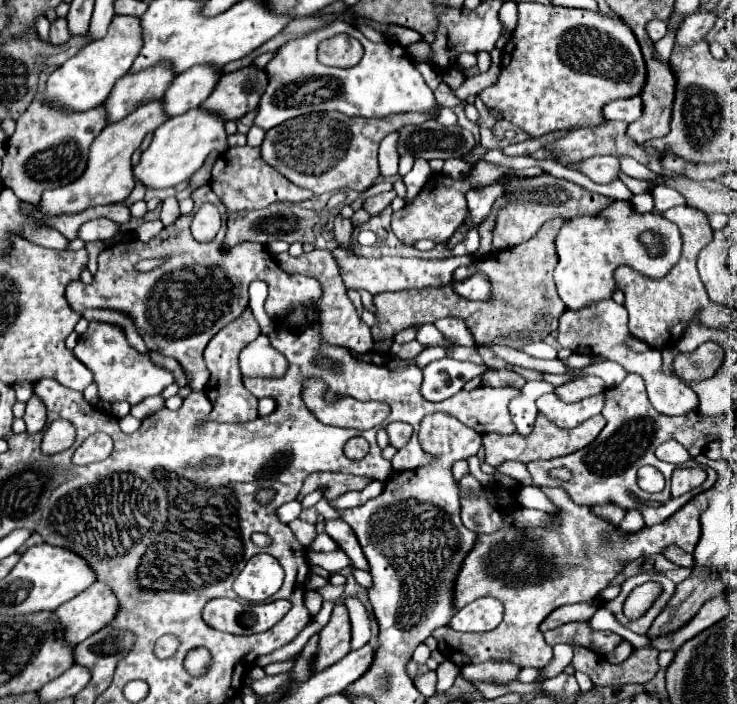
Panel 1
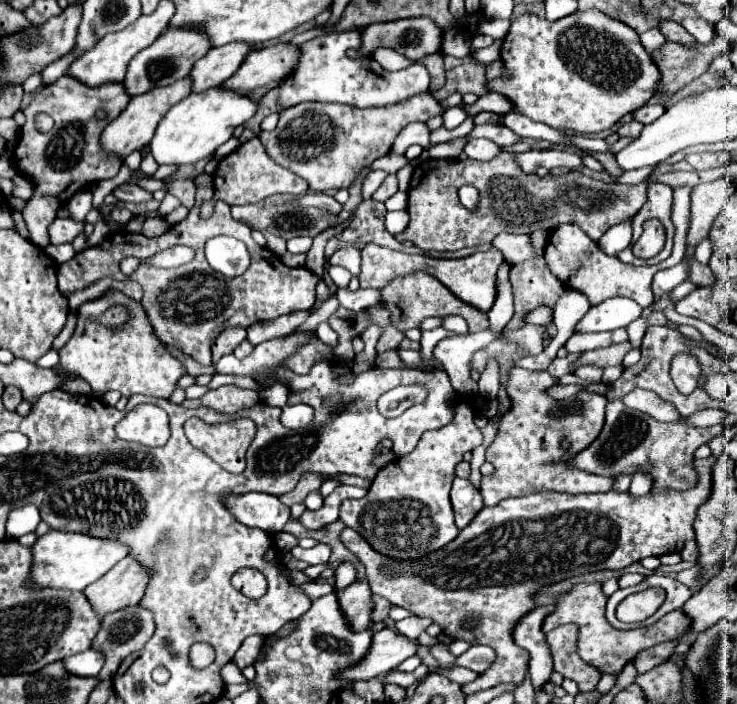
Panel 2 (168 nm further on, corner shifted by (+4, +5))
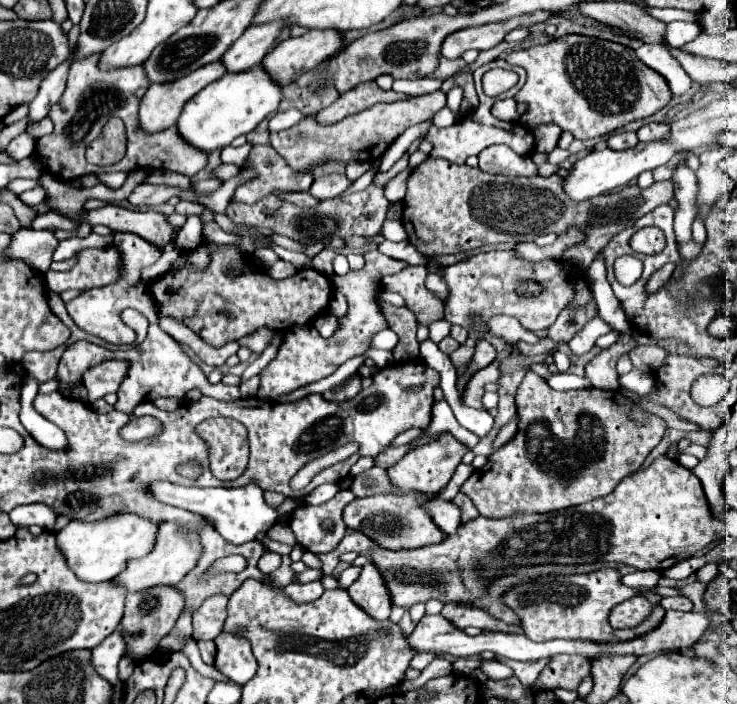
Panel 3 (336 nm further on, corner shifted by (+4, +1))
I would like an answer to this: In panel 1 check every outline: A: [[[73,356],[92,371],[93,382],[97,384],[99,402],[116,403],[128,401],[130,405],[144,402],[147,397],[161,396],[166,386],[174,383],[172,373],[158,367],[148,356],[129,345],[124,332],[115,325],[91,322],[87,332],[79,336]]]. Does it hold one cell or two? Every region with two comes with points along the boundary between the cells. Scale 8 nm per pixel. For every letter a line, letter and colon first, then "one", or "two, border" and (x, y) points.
A: one

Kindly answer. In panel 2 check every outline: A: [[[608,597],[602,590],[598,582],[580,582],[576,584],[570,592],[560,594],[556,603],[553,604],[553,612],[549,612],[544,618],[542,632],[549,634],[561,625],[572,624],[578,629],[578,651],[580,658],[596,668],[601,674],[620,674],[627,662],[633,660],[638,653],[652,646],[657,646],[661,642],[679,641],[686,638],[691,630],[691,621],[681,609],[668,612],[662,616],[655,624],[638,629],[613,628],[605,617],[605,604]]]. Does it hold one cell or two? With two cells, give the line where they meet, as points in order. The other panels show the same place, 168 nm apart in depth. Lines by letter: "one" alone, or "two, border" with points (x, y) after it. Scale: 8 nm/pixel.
A: one

